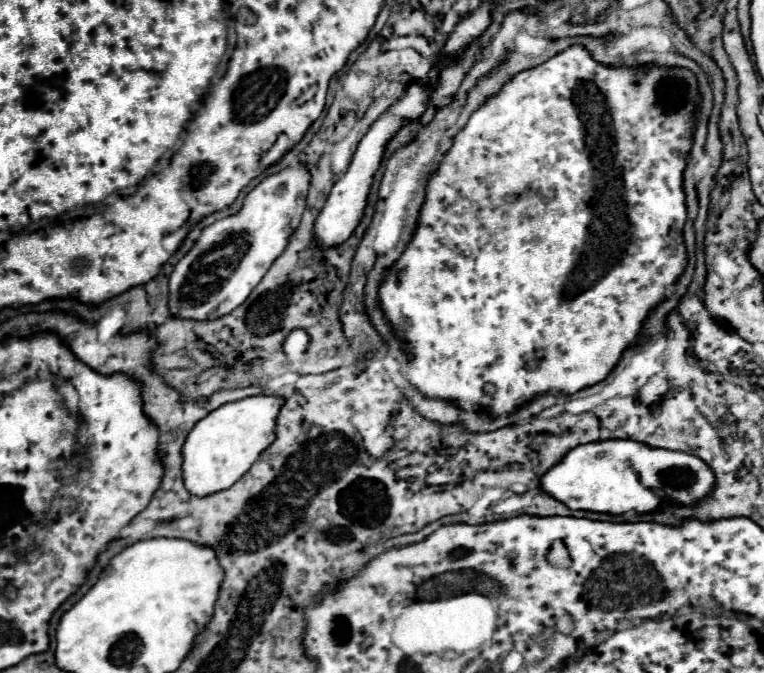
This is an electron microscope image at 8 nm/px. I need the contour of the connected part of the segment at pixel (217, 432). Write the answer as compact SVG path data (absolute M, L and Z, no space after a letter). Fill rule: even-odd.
M250 396L228 402L202 418L186 436L182 446L182 478L184 488L194 496L210 496L230 488L238 482L250 466L258 460L260 452L274 440L274 420L282 400L274 396Z

